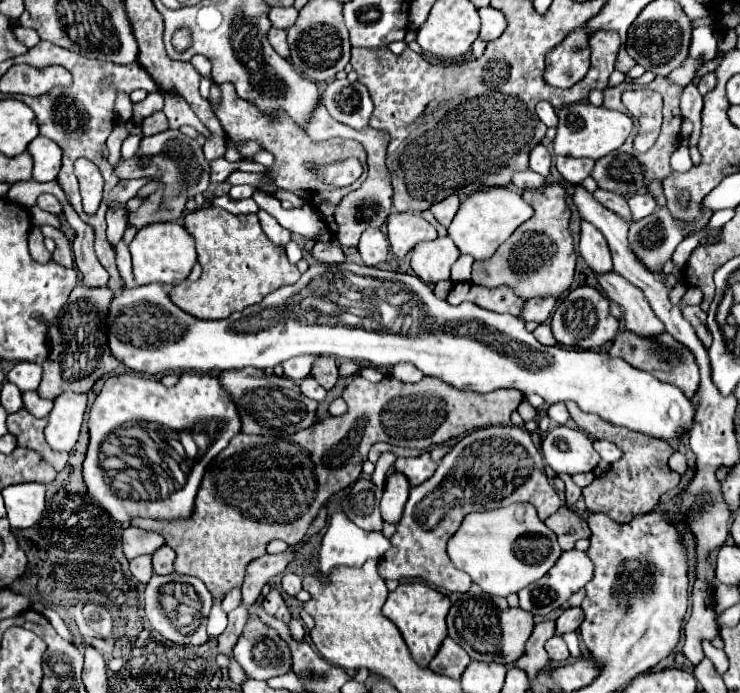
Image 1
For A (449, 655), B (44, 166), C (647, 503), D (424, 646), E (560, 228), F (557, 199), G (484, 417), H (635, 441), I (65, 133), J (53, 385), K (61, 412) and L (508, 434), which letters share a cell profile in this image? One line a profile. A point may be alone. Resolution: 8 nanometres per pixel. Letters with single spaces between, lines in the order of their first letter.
A
B
C H
D
E F
G
I
J
K
L

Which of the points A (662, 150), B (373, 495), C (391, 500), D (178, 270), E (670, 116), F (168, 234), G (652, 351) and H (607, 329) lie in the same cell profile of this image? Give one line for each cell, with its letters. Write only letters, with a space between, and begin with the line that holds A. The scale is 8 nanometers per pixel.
A E
B
C
D F
G
H

